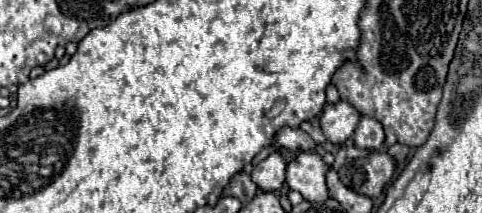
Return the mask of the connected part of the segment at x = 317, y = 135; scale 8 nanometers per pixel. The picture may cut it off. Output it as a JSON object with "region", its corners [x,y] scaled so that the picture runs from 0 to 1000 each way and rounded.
{"region":[[[631,568],[622,596],[627,596],[627,606],[631,606],[631,615],[635,615],[660,681],[668,681],[668,671],[676,662],[676,643],[672,643],[672,624],[668,624],[668,606],[664,606],[660,587],[647,587],[643,568]]]}

